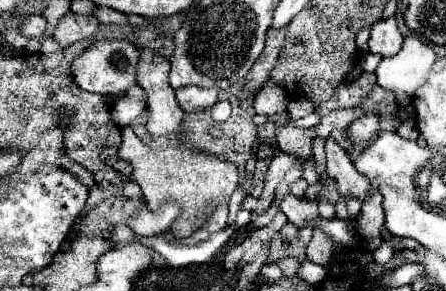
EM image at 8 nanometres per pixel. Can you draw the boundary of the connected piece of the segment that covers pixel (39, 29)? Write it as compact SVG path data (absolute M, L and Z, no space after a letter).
M28 16L24 22L22 22L22 28L20 32L28 38L38 38L44 34L44 28L46 28L46 18L44 16Z

